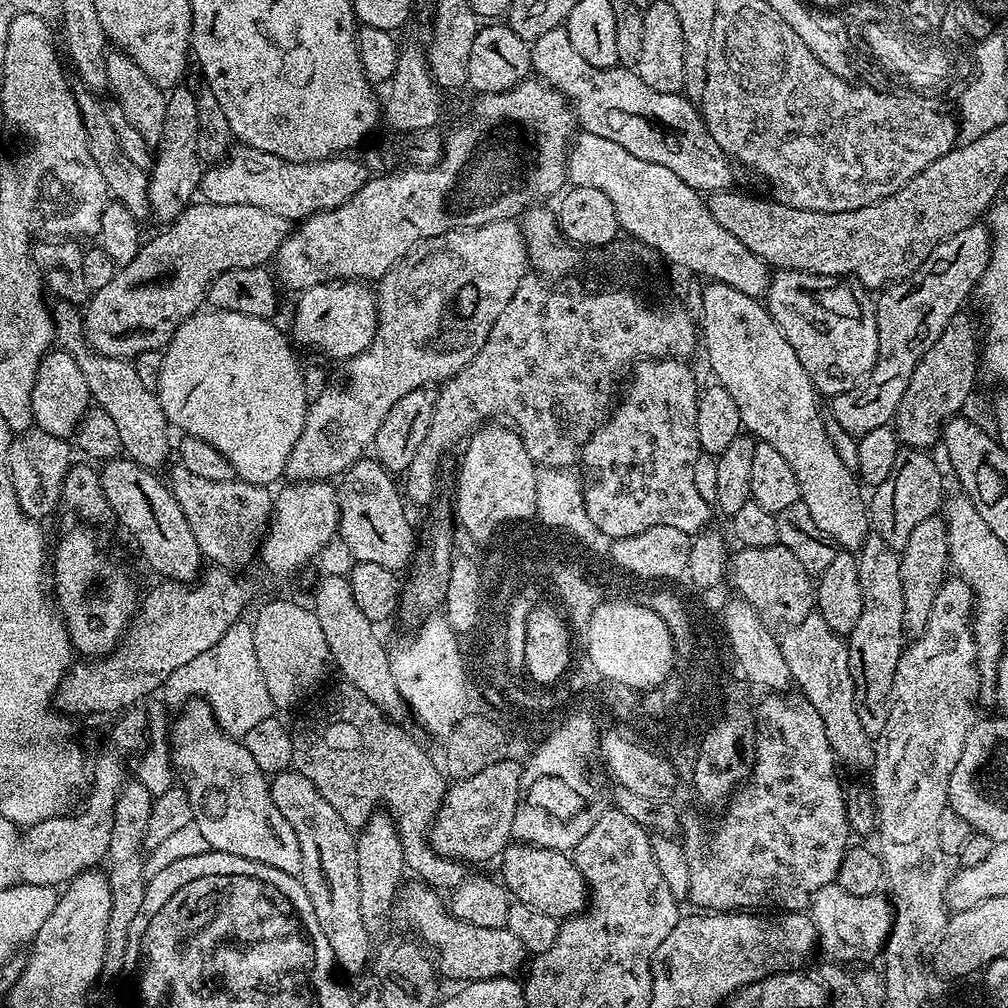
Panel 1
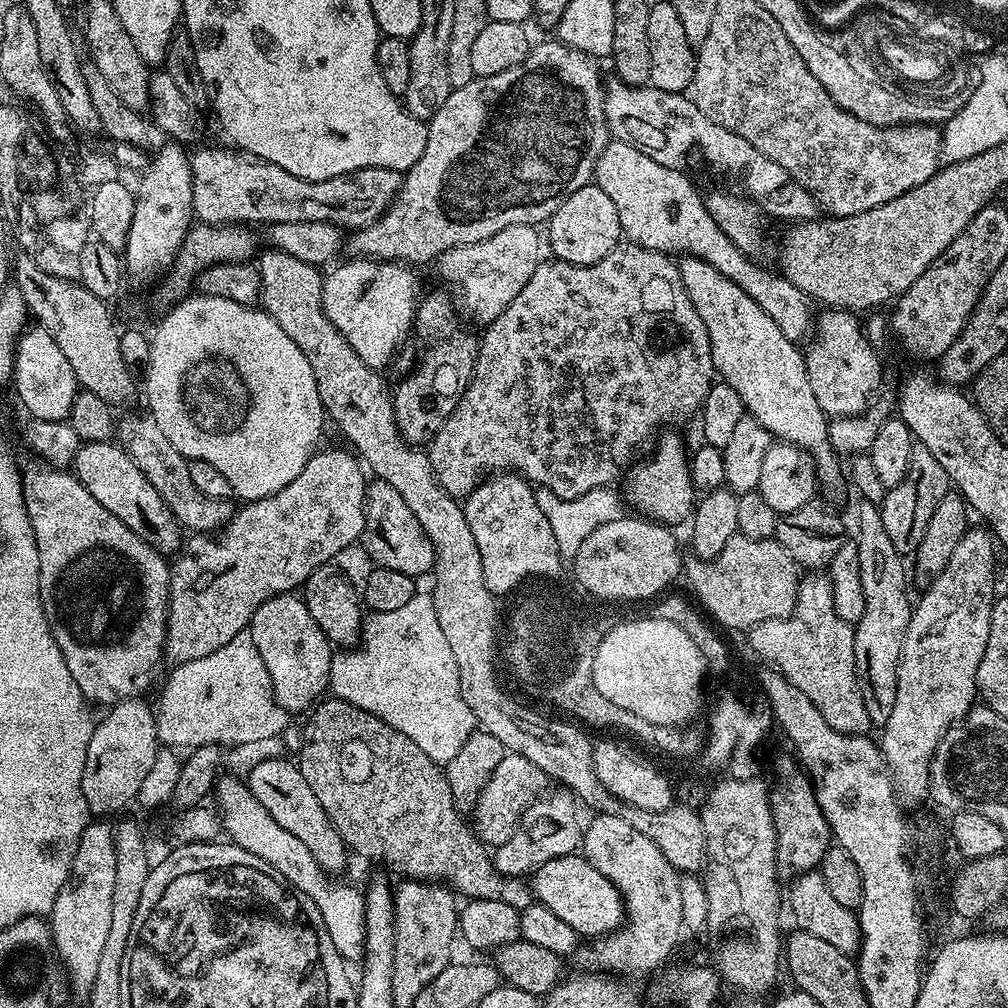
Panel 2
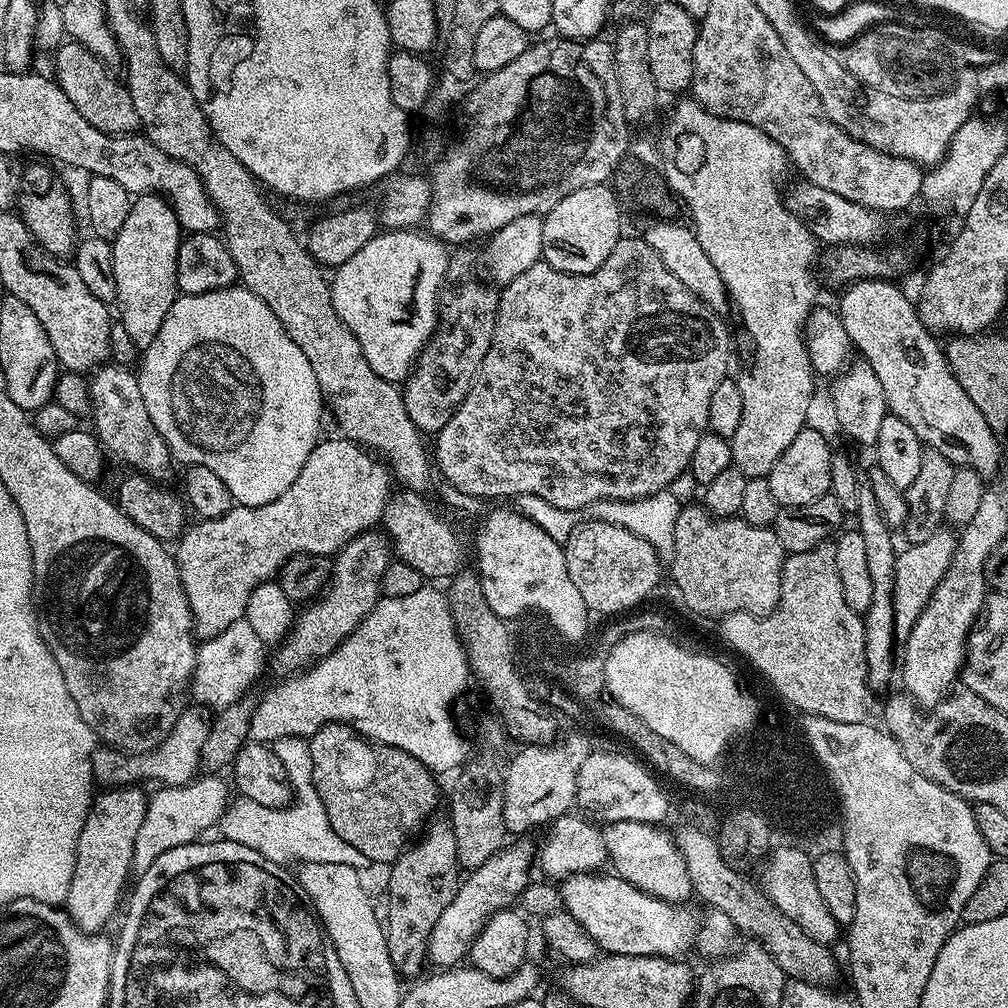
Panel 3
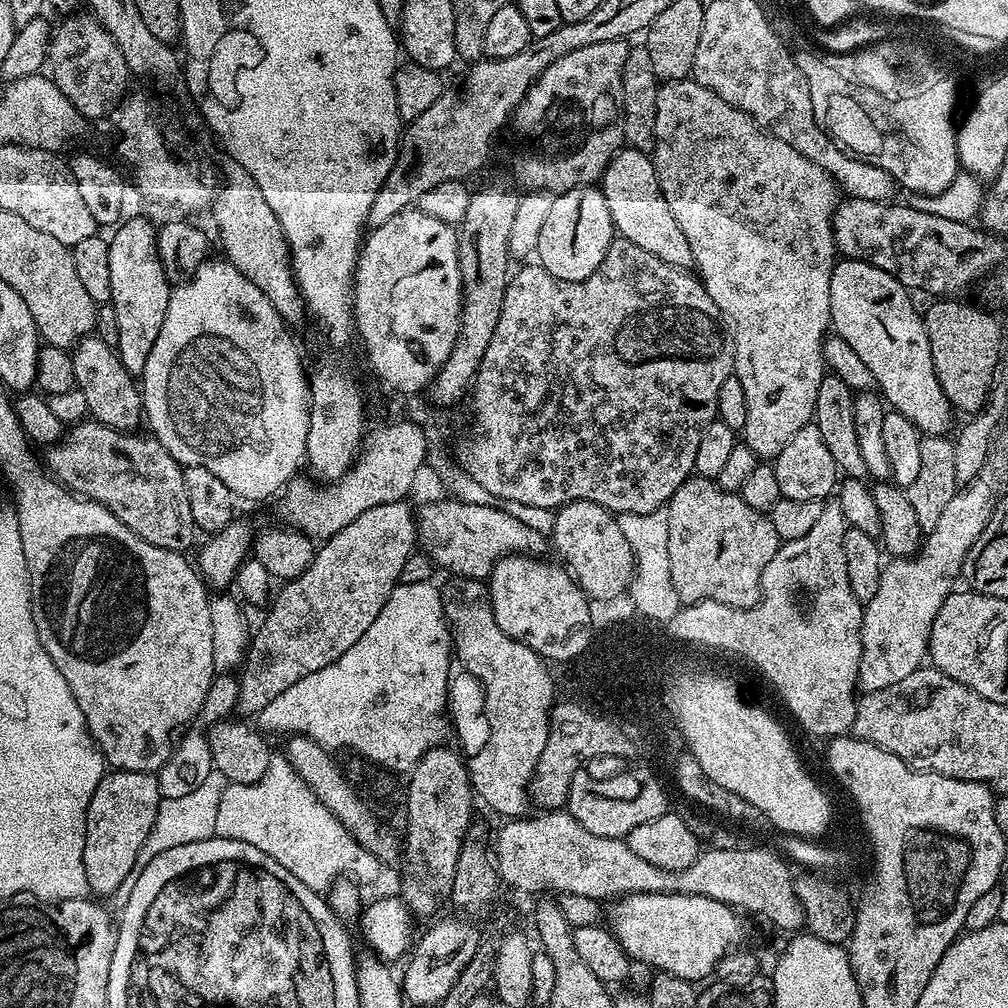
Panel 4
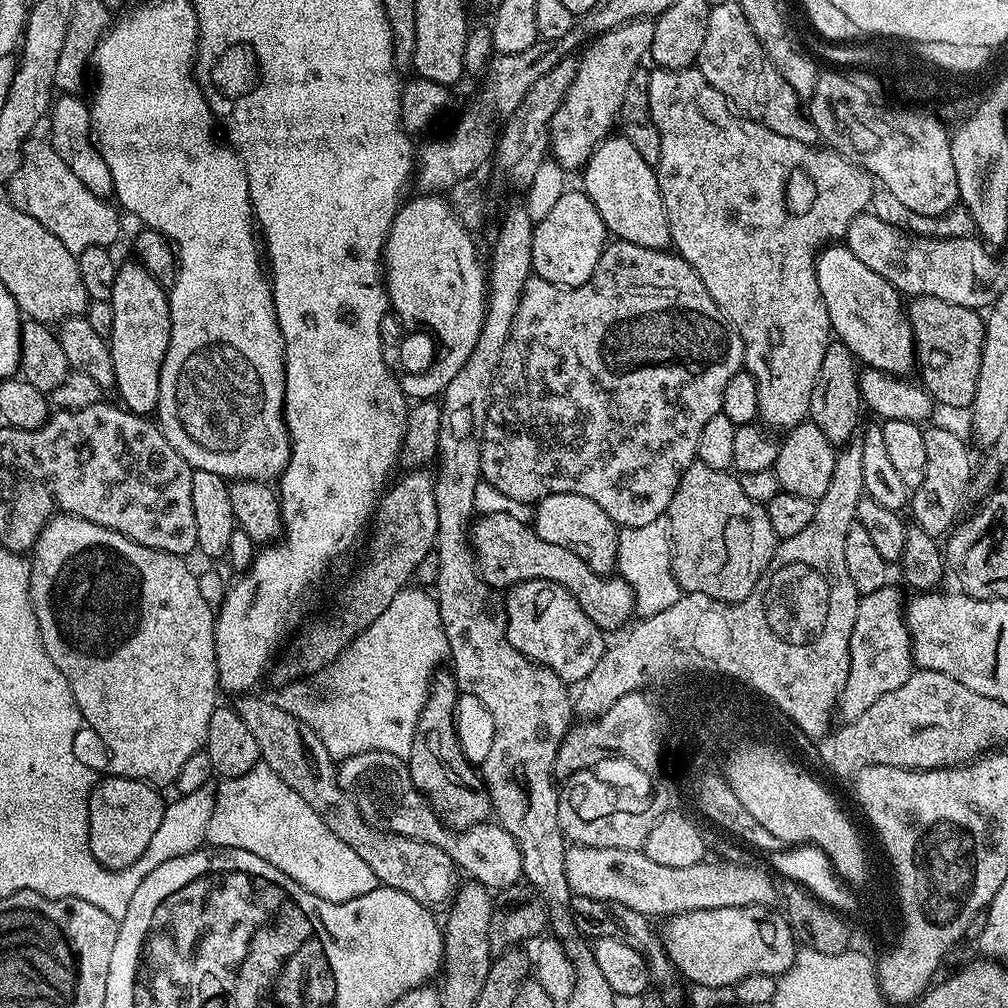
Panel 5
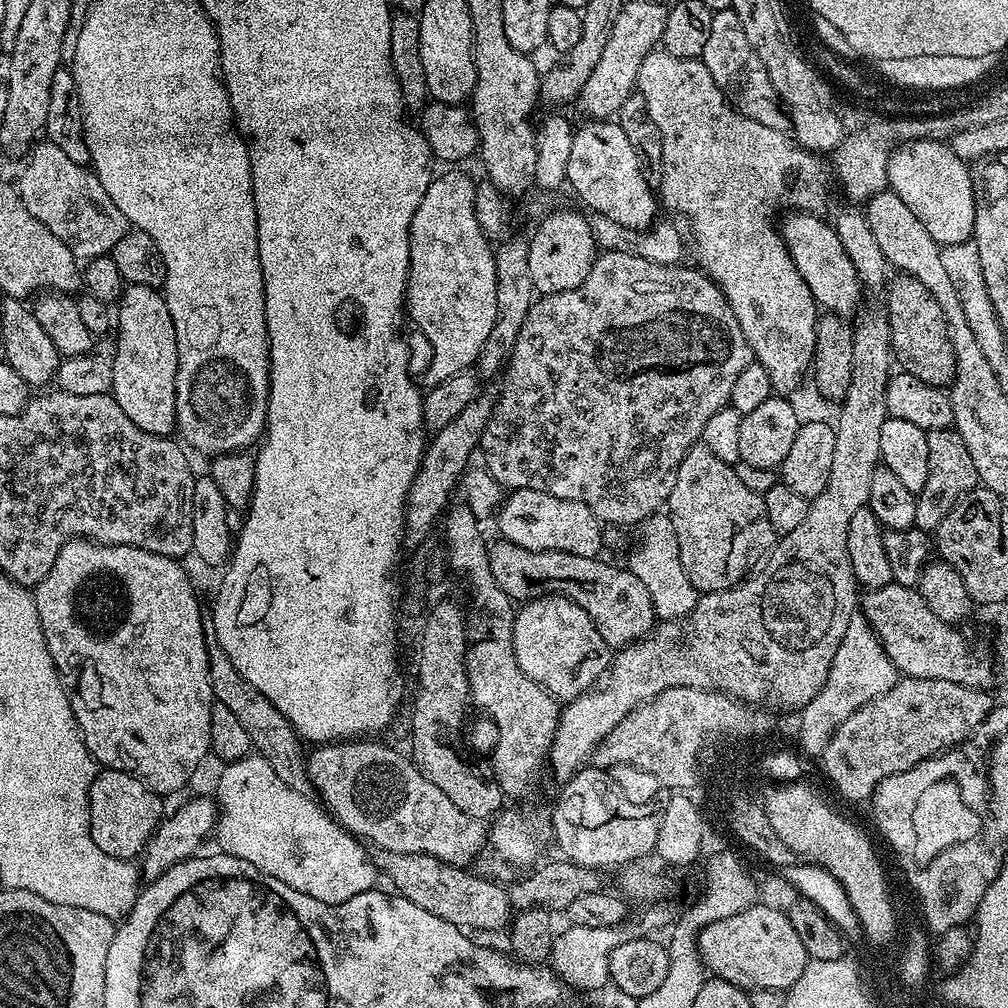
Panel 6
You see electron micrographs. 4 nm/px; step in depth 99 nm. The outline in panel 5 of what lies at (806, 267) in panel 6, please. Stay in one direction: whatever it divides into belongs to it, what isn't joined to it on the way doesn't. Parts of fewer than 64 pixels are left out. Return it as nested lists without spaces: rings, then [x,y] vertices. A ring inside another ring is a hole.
[[[840,242],[821,248],[816,273],[818,290],[822,290],[822,302],[826,302],[826,314],[830,314],[832,331],[839,343],[846,345],[861,365],[907,377],[908,371],[916,368],[916,347],[902,293],[890,286],[882,274],[874,274],[870,266],[854,258]]]

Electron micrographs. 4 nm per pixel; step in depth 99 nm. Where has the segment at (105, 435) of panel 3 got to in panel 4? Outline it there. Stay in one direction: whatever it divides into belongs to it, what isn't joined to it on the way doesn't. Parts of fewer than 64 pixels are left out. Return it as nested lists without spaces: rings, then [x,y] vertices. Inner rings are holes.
[[[93,334],[79,340],[70,353],[76,375],[75,387],[86,394],[88,416],[119,432],[136,432],[145,419],[144,398],[133,373],[122,366],[115,347],[102,342],[99,336]]]

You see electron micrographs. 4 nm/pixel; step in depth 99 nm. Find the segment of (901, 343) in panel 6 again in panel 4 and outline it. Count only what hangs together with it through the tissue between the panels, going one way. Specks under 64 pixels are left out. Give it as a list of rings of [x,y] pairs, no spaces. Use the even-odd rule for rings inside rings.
[[[936,298],[931,301],[928,312],[923,313],[926,334],[930,338],[930,358],[934,358],[934,372],[942,390],[952,403],[953,409],[960,408],[964,414],[984,411],[984,404],[992,395],[996,380],[996,367],[1000,364],[1000,324],[988,312],[963,304],[960,298]]]

